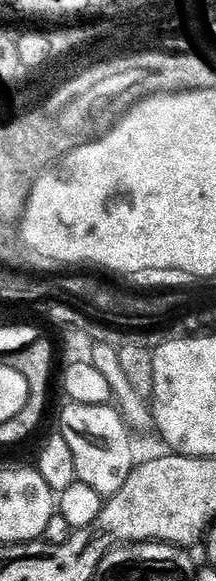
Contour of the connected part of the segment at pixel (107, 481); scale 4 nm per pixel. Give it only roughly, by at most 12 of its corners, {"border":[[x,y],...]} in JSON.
{"border":[[66,403],[59,433],[77,480],[102,498],[133,472],[131,430],[111,404]]}

